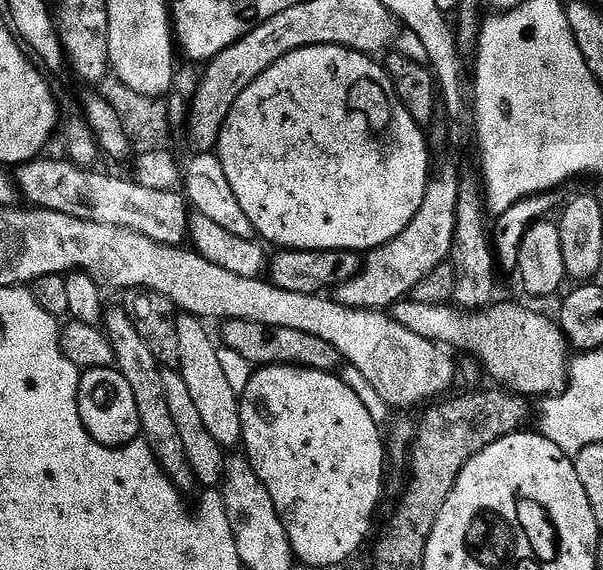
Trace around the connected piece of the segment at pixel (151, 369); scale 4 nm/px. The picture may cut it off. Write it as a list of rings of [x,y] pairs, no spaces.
[[[114,305],[104,315],[104,330],[114,350],[116,370],[128,381],[132,389],[132,397],[136,397],[136,413],[140,413],[140,435],[150,447],[155,461],[162,471],[173,481],[179,492],[187,493],[196,487],[195,477],[189,467],[187,454],[184,453],[183,442],[176,431],[168,405],[165,404],[164,389],[161,388],[160,366],[149,352],[148,345],[138,335],[123,307]]]

